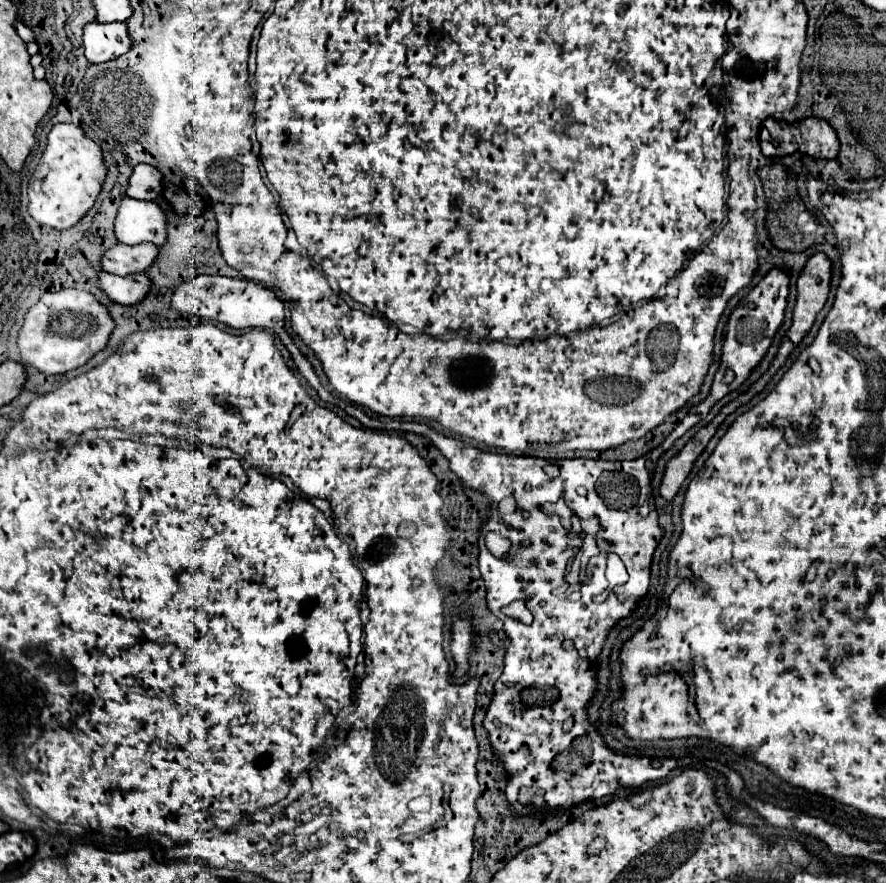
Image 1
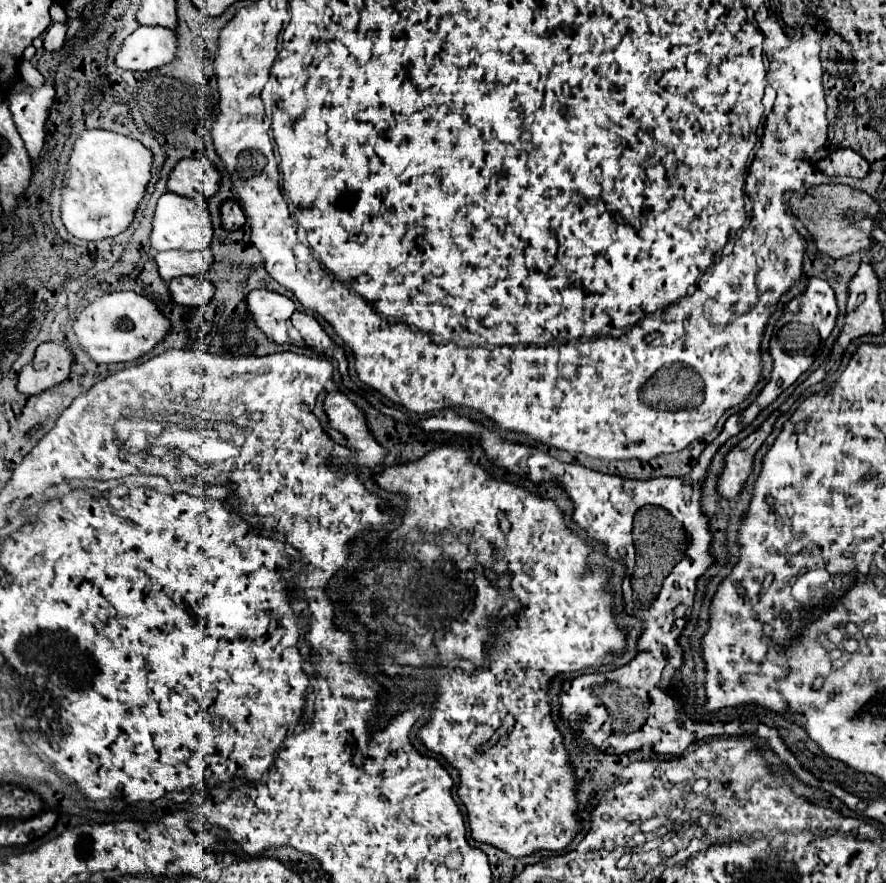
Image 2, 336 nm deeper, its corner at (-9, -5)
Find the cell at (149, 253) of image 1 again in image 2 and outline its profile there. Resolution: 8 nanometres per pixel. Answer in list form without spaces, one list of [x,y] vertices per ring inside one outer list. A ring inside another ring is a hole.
[[[211,248],[203,252],[183,252],[183,250],[157,252],[155,262],[159,266],[161,278],[167,282],[177,276],[205,276],[213,264],[213,252]]]

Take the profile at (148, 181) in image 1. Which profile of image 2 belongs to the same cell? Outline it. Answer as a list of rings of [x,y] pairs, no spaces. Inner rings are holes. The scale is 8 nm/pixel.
[[[183,158],[175,166],[175,170],[171,172],[169,182],[167,182],[167,188],[171,192],[181,194],[181,196],[187,196],[187,198],[195,198],[197,194],[201,194],[203,198],[211,198],[211,196],[217,194],[219,182],[221,182],[221,172],[215,168],[213,162],[209,162],[207,158]]]

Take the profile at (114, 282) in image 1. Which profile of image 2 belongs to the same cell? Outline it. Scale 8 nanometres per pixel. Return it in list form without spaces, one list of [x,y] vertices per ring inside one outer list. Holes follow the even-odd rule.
[[[179,276],[169,282],[169,290],[183,306],[205,306],[215,294],[215,286],[205,276]]]

